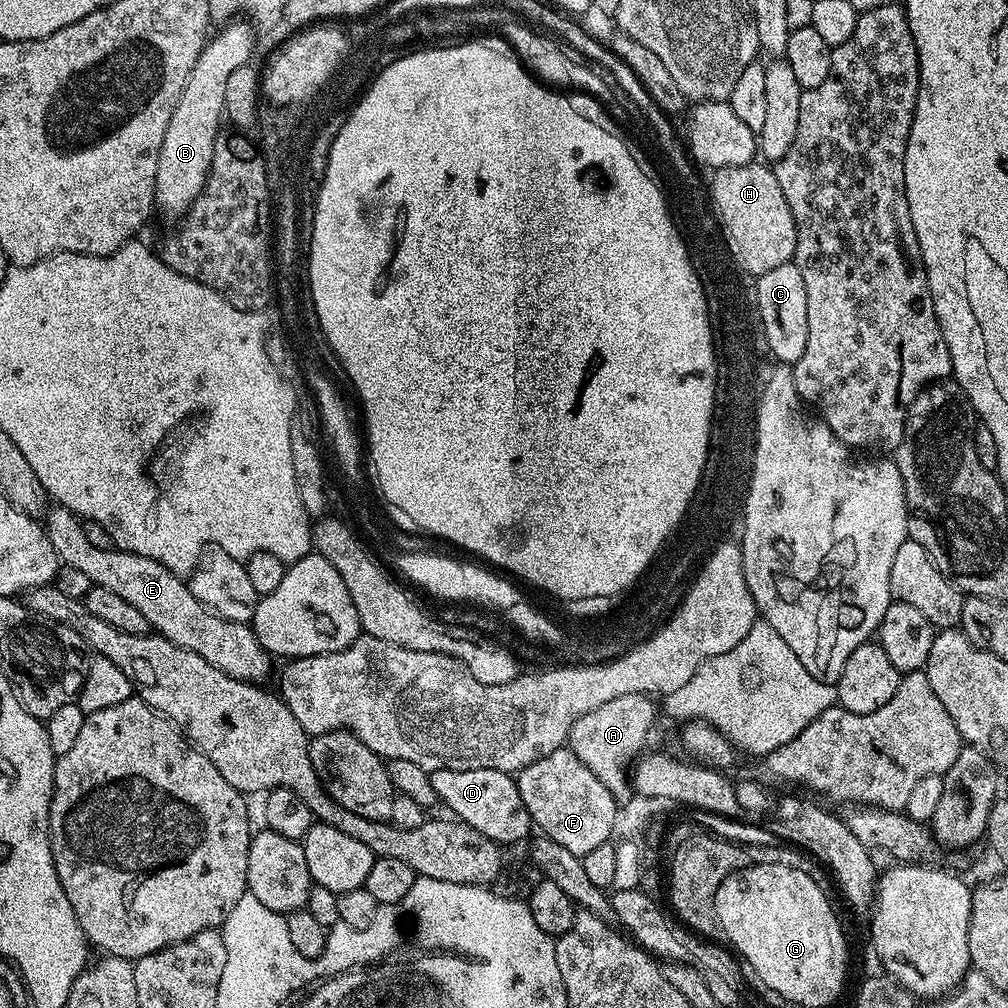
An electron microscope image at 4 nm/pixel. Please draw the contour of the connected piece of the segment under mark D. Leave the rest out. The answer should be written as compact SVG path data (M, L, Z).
M443 768L429 772L428 777L430 786L434 786L437 801L441 805L445 804L455 819L474 826L474 830L486 834L486 838L490 838L495 844L501 846L516 844L519 840L527 841L533 835L532 815L526 810L526 802L522 802L522 794L518 794L518 786L509 773L489 768L482 770Z

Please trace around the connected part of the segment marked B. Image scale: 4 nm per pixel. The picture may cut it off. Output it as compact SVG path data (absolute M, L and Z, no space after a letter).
M228 22L223 25L220 33L213 35L207 41L198 54L198 62L194 62L194 70L190 70L190 78L186 78L186 86L174 106L174 114L170 114L170 126L166 126L166 138L162 138L162 150L158 154L158 170L156 171L156 202L155 207L160 208L168 216L183 217L188 208L202 194L206 186L208 171L214 158L214 150L218 147L216 135L220 132L220 120L225 119L224 103L226 102L226 82L238 66L249 63L253 59L252 47L256 40L252 37L251 23L236 24L237 22Z

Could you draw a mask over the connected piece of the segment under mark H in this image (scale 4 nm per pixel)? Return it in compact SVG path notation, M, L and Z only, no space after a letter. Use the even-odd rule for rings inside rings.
M753 162L718 168L711 176L712 208L721 222L726 246L737 258L741 271L755 278L789 263L796 254L796 227L775 171L767 163Z

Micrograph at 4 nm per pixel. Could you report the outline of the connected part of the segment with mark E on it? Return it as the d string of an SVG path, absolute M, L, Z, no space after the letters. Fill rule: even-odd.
M49 507L42 523L44 532L50 538L50 546L54 546L54 554L58 554L61 564L74 566L84 572L95 587L111 590L130 602L130 606L135 606L142 618L146 618L153 633L166 637L186 650L194 650L194 654L206 658L210 666L230 674L230 678L235 680L264 682L267 678L274 660L256 641L256 634L251 627L222 618L217 612L198 602L187 583L175 576L169 568L154 562L154 558L123 552L115 546L94 546L94 542L86 538L84 524L69 508Z

